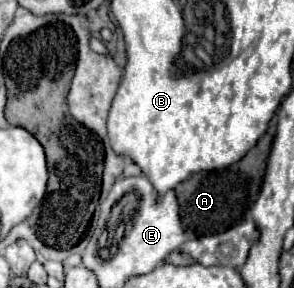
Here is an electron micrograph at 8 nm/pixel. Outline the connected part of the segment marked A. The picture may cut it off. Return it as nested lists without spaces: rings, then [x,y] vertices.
[[[263,135],[259,143],[245,155],[245,159],[241,159],[241,163],[235,163],[225,171],[193,175],[193,179],[181,183],[181,187],[177,187],[177,201],[183,227],[195,231],[195,235],[201,237],[227,231],[229,227],[233,227],[233,223],[239,223],[249,211],[249,207],[257,201],[271,141],[273,141],[271,135]]]

